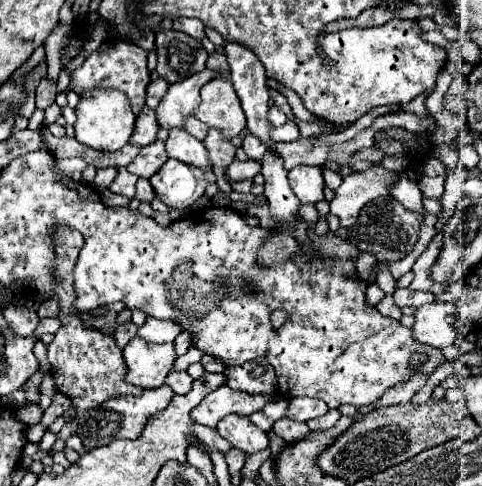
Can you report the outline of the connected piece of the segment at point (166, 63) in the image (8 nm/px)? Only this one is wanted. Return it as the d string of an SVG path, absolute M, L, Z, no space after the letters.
M157 32L157 74L169 84L181 82L205 68L209 58L203 44L183 32Z

